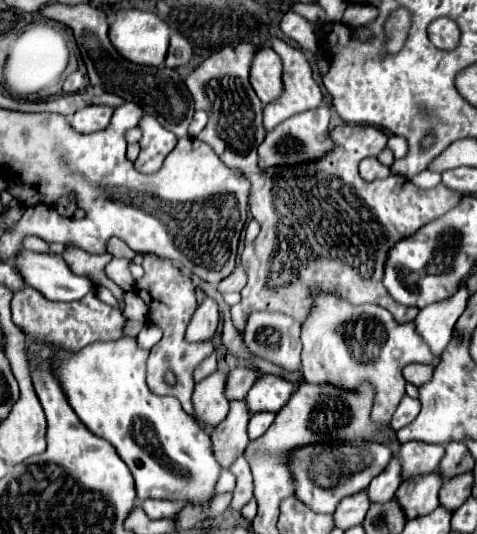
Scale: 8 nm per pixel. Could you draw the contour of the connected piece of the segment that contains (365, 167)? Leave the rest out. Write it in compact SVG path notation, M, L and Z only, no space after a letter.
M365 158L359 164L359 174L365 182L373 182L373 180L383 180L391 176L391 168L383 166L377 158Z

